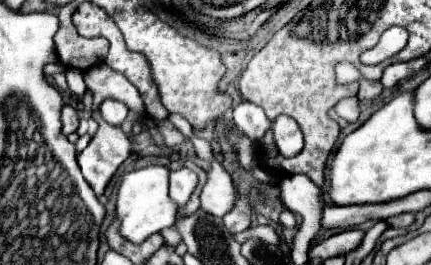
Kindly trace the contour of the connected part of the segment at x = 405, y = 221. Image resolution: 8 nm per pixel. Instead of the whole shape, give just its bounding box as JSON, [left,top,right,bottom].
[386,214,414,228]

